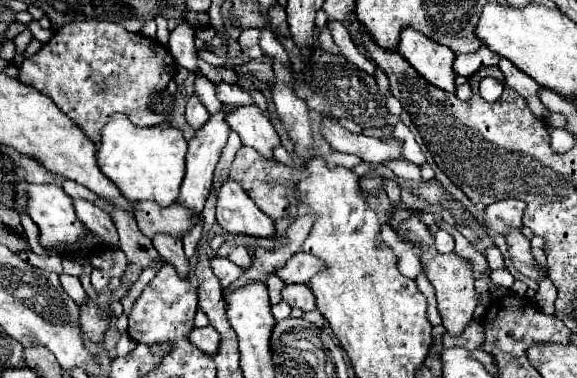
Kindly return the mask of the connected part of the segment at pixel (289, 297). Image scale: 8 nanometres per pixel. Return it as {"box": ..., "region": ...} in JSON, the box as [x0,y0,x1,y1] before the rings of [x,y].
{"box":[282,284,314,312],"region":[[[286,284],[282,288],[282,300],[302,312],[314,310],[314,296],[306,284]]]}

